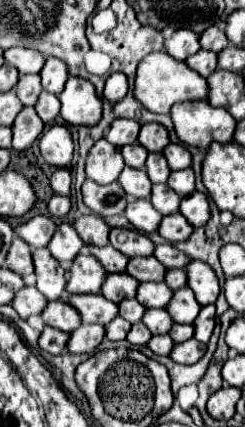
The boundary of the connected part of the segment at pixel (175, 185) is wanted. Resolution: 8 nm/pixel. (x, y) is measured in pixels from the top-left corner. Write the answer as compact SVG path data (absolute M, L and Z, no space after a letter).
M184 168L184 170L176 170L170 174L168 178L168 186L178 194L178 196L188 196L194 192L194 170L192 168Z

